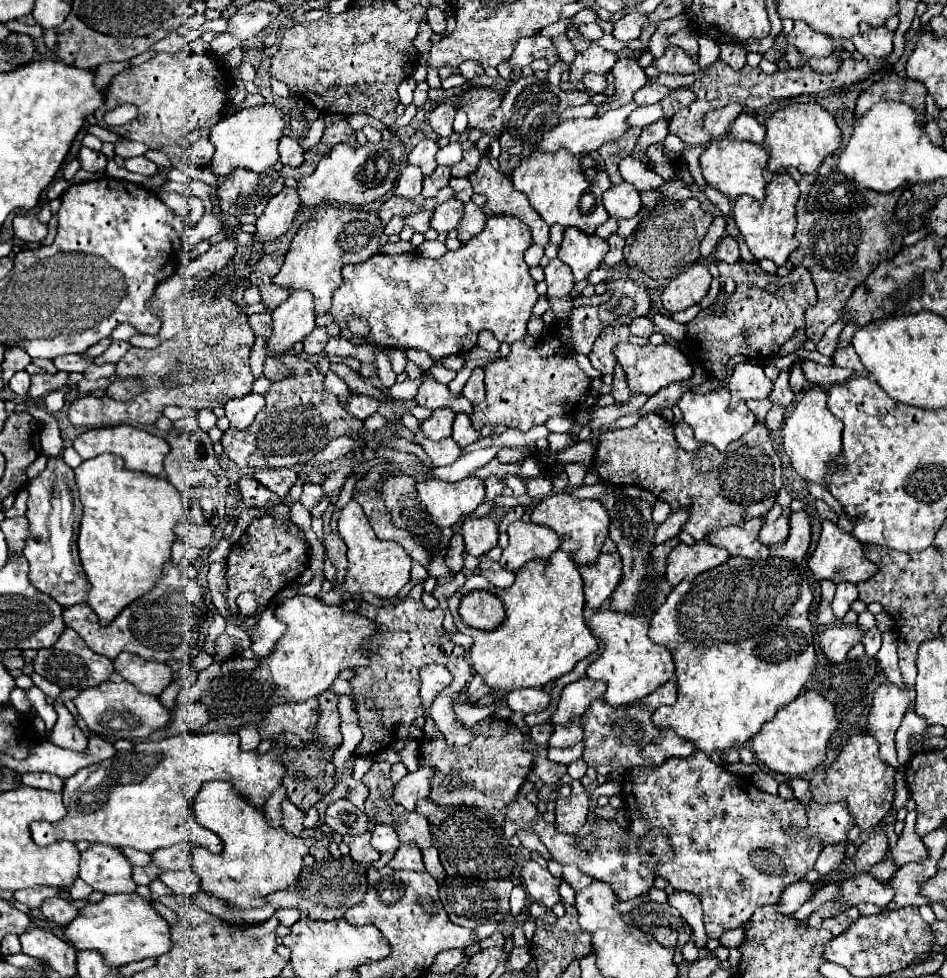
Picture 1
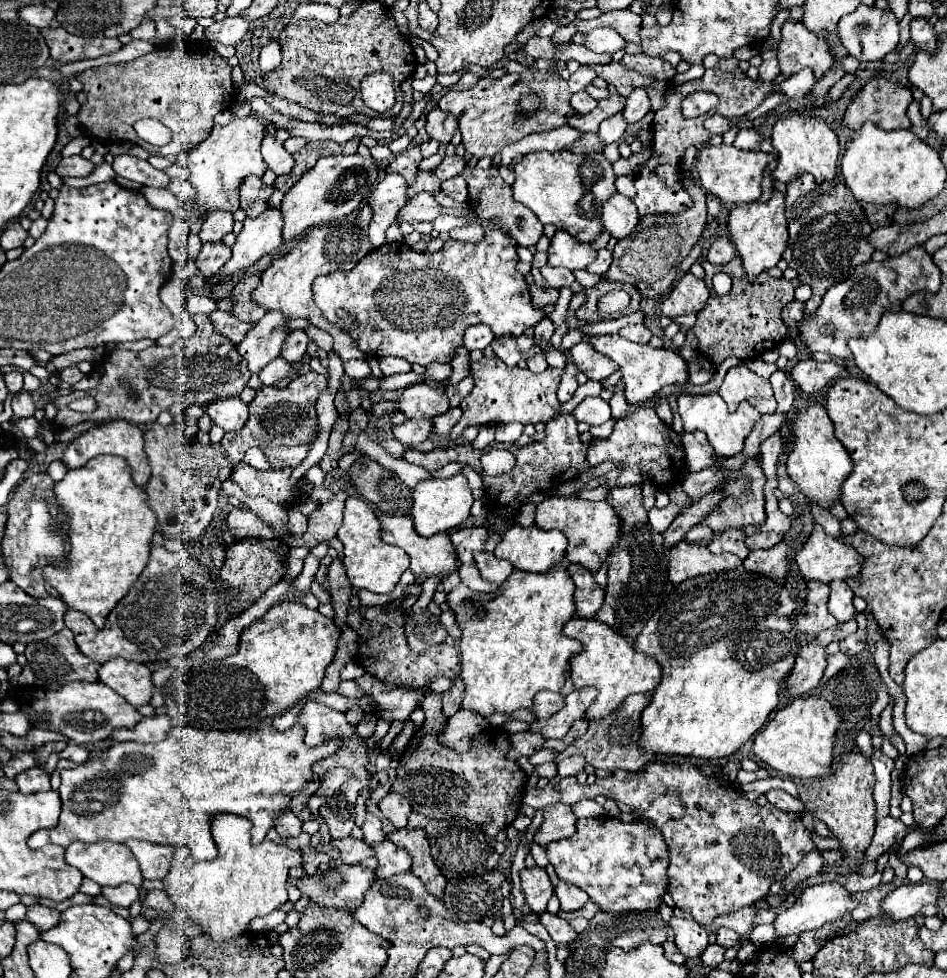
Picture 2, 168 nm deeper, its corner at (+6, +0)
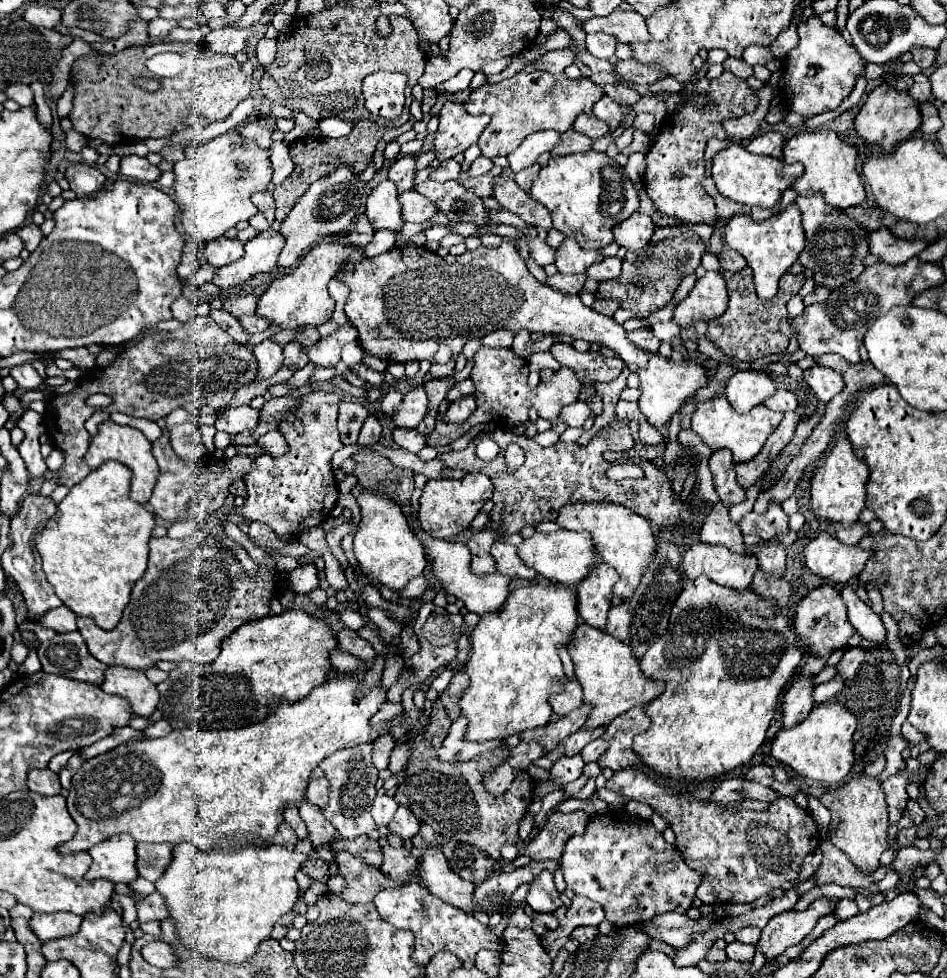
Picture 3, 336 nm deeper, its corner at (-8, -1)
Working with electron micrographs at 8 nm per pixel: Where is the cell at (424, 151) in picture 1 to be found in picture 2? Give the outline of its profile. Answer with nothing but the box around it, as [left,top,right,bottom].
[386,145,422,183]

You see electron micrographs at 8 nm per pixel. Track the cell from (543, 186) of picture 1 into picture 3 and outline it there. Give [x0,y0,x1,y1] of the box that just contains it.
[530,152,640,250]

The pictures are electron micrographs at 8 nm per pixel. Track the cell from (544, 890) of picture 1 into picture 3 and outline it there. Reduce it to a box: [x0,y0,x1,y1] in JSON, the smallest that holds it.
[528,870,563,913]

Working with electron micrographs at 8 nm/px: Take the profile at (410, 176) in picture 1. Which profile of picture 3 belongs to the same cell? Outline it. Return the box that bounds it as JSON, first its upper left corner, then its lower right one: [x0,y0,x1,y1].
[366,180,402,230]

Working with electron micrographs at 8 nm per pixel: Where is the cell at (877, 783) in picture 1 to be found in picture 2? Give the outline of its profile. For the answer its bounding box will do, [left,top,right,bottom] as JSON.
[800,751,876,857]

